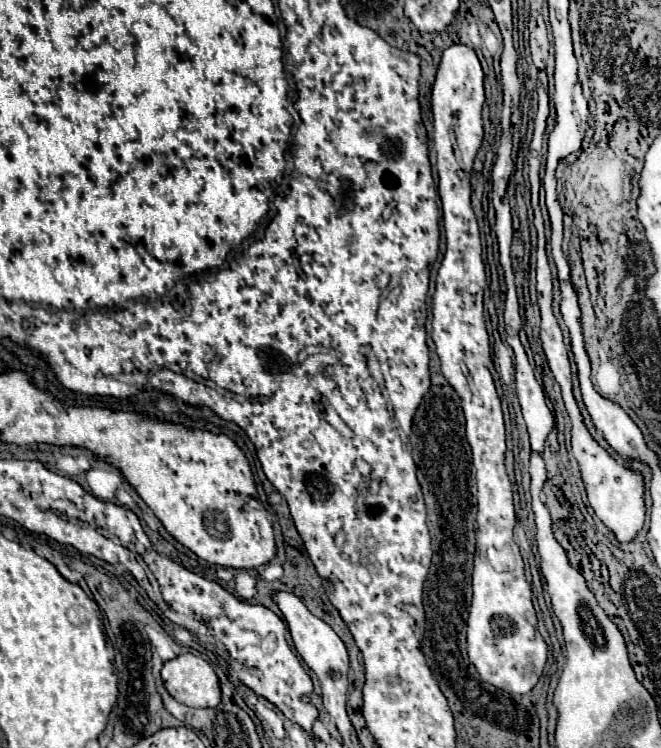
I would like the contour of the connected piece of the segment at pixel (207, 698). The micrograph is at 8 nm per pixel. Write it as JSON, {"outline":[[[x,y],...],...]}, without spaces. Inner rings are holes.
{"outline":[[[187,652],[161,668],[167,692],[191,708],[215,708],[221,702],[221,688],[215,670],[199,656]]]}

